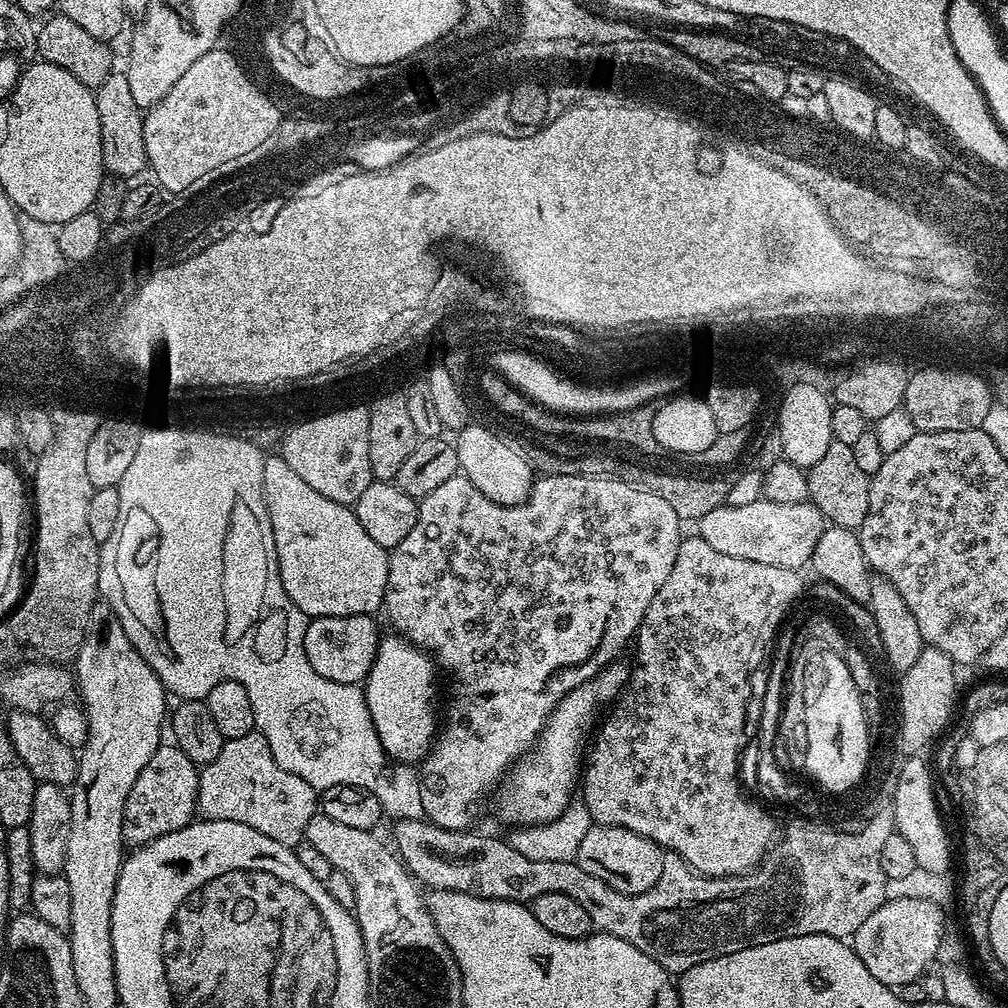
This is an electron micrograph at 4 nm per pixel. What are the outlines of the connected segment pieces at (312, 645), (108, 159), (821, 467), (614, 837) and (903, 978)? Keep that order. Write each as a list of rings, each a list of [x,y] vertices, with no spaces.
[[[371,615],[367,616],[318,616],[309,619],[306,626],[306,658],[310,658],[310,666],[322,674],[322,678],[330,678],[343,684],[360,684],[366,677],[376,657],[376,645],[382,639],[382,632],[376,629]]]
[[[113,70],[106,82],[94,89],[98,106],[98,126],[102,130],[102,162],[109,176],[136,178],[140,171],[148,168],[146,138],[144,137],[144,112],[134,102],[130,82],[126,82],[123,71]]]
[[[832,440],[825,456],[807,469],[808,500],[824,516],[829,525],[858,530],[866,518],[866,506],[870,506],[870,478],[866,470],[858,467],[854,450],[846,442]]]
[[[593,823],[592,828],[586,830],[586,838],[582,838],[582,846],[578,846],[575,862],[586,870],[586,874],[602,878],[602,882],[606,882],[612,891],[637,896],[650,890],[650,886],[662,878],[664,853],[665,849],[659,844],[642,834],[634,834],[634,830]]]
[[[917,896],[887,899],[855,931],[852,937],[855,953],[866,970],[888,987],[899,988],[917,981],[936,959],[946,929],[943,914],[943,907]]]

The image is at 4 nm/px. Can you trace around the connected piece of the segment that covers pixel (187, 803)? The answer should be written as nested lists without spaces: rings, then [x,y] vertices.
[[[162,746],[142,766],[142,774],[138,774],[138,782],[134,782],[134,790],[130,790],[130,798],[126,798],[124,807],[124,843],[128,846],[148,844],[154,838],[162,838],[162,834],[170,834],[174,830],[182,830],[193,823],[197,815],[196,799],[198,798],[197,764],[182,750],[175,746]]]

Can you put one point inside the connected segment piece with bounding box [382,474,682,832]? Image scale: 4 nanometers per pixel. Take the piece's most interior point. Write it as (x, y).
(522, 603)

